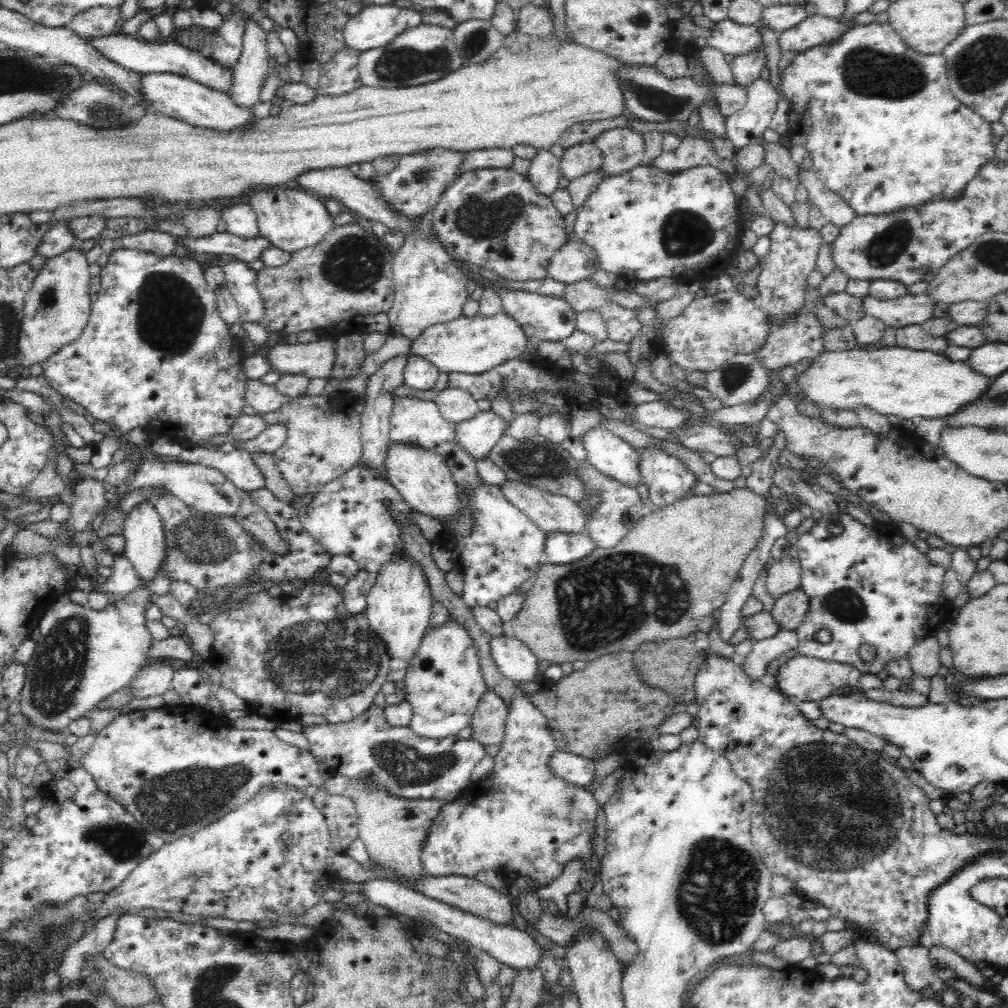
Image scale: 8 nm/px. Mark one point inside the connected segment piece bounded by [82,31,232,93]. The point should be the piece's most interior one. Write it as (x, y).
(141, 56)

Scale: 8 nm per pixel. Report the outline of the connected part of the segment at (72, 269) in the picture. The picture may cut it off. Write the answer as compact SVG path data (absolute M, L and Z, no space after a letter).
M77 245L66 250L63 254L48 259L39 270L36 278L34 278L30 290L24 297L24 318L20 327L19 341L17 350L19 356L23 356L21 360L22 366L30 366L36 362L46 360L48 356L56 354L60 348L70 344L76 340L80 333L87 325L89 316L91 315L92 302L90 301L90 269L86 261L86 253L81 251Z

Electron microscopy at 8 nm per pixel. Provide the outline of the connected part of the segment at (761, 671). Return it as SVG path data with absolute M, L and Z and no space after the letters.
M779 631L770 638L757 641L752 646L752 650L743 658L739 659L744 673L752 679L759 681L767 674L767 669L774 660L784 659L784 654L795 650L799 644L796 632Z

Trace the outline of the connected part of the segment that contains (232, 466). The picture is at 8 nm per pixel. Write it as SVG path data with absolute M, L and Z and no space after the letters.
M196 445L194 448L182 448L179 457L184 463L204 465L222 472L239 491L250 492L264 487L264 479L258 467L244 448L222 452Z

